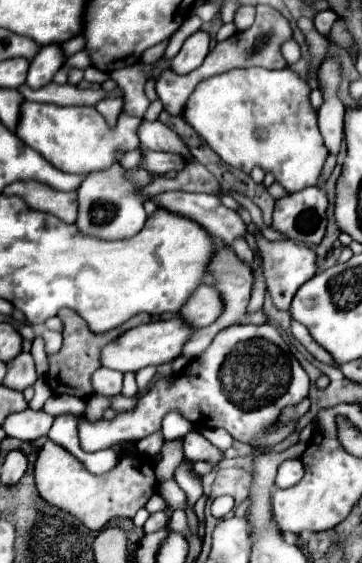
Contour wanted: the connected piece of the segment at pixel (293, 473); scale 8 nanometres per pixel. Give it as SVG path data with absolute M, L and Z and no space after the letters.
M288 459L278 467L278 477L276 477L276 485L278 487L292 487L296 485L304 475L304 465L300 459Z

